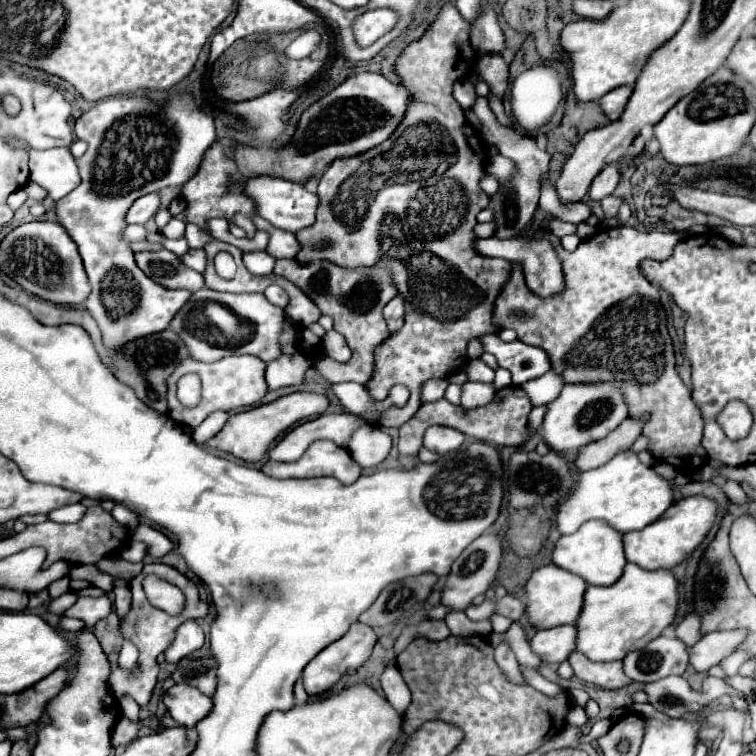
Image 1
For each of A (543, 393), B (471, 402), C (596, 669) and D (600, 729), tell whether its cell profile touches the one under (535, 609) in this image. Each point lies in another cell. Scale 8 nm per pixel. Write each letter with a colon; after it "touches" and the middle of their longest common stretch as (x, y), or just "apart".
A: apart
B: apart
C: apart
D: apart

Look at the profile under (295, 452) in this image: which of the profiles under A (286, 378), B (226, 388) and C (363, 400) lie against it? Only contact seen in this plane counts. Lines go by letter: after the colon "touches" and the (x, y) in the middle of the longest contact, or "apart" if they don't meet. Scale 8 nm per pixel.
A: apart
B: apart
C: touches (357, 415)

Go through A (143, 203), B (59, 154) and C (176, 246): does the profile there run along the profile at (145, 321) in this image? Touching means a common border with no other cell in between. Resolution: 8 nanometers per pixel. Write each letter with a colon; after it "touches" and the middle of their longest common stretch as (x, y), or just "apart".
A: touches (134, 201)
B: touches (77, 185)
C: apart

